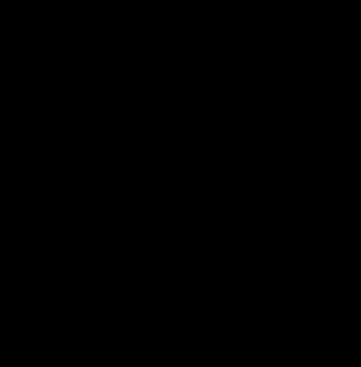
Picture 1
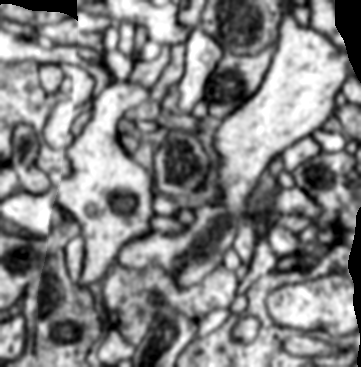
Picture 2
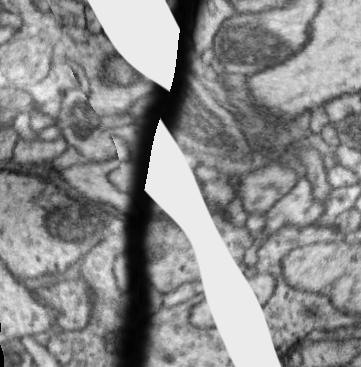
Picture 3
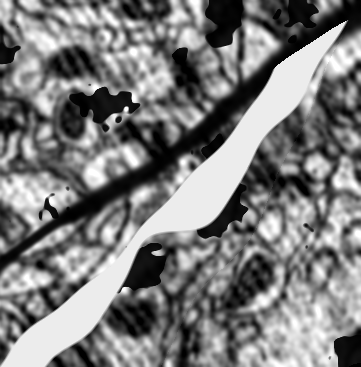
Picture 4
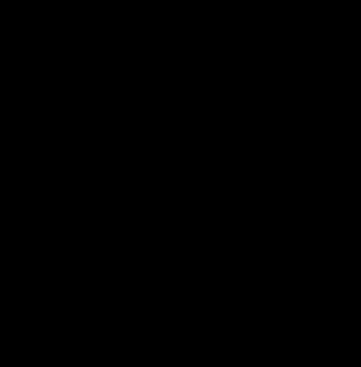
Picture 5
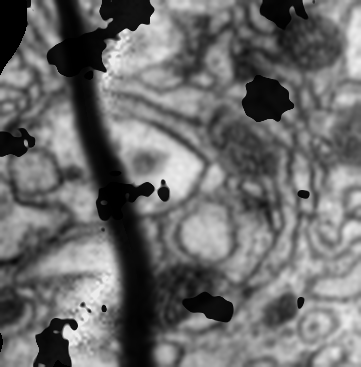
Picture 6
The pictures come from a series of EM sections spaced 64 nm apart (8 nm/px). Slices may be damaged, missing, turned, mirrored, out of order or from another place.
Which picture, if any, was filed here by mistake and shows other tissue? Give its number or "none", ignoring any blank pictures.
none

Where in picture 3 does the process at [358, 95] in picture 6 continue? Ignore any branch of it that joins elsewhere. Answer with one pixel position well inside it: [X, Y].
[346, 105]

